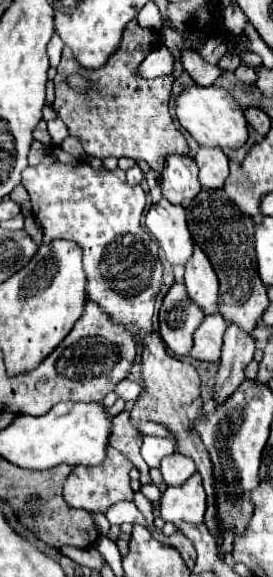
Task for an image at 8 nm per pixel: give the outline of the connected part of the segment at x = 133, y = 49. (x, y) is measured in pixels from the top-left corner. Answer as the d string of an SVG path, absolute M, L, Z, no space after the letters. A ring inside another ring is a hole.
M131 20L125 28L123 34L123 42L121 48L117 50L117 54L113 54L113 58L109 58L107 66L97 68L97 70L85 70L81 64L77 64L77 60L71 56L71 50L65 46L63 48L63 56L61 56L61 64L57 66L57 76L55 76L55 102L53 106L59 112L59 118L65 122L65 126L69 128L69 134L79 138L83 144L83 150L89 156L101 158L105 160L107 156L113 158L133 158L133 160L145 160L151 170L161 172L163 164L165 164L165 156L169 154L187 154L189 146L185 136L177 130L177 126L173 124L173 118L169 114L169 96L171 96L171 86L173 86L173 76L163 76L163 78L153 78L153 80L143 80L133 76L133 72L137 70L137 66L145 60L145 56L157 48L161 44L161 36L157 30L149 30L149 28L141 28L137 24L137 20ZM69 74L81 74L83 78L89 80L89 90L85 94L75 92L69 84L67 78Z

